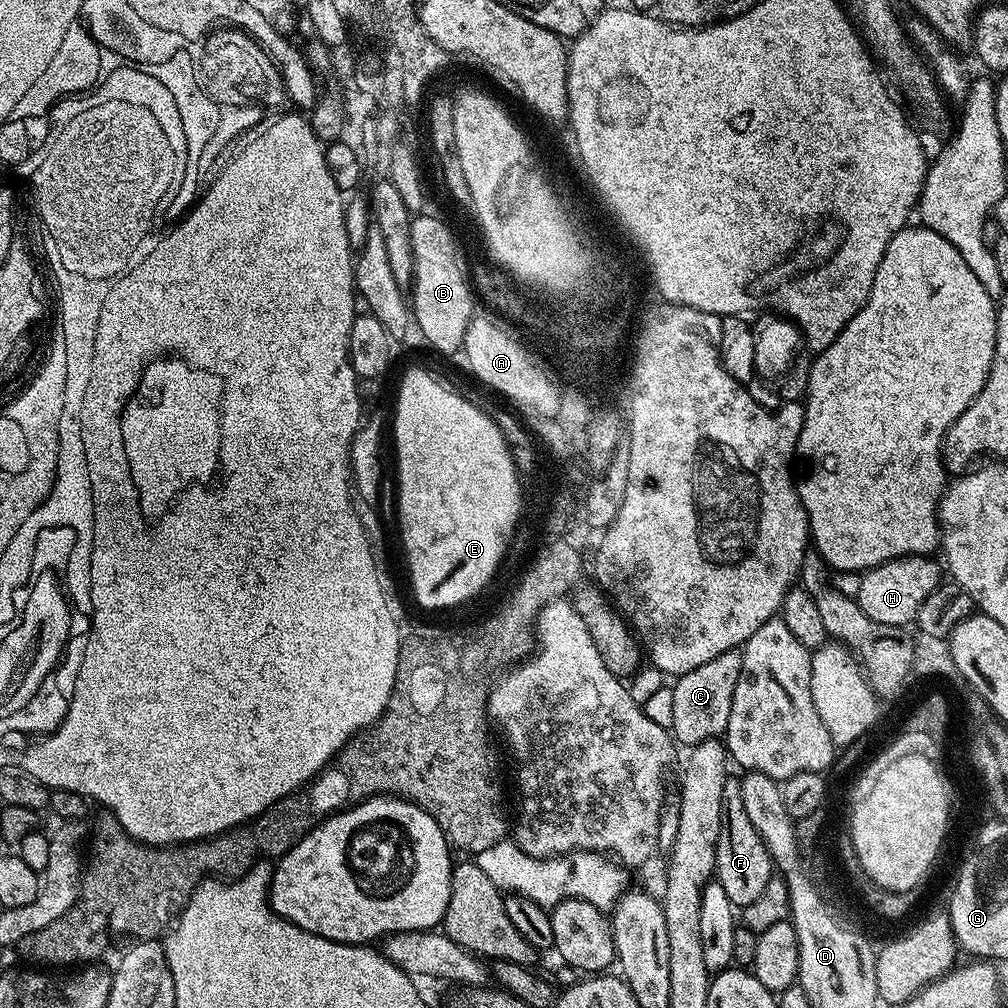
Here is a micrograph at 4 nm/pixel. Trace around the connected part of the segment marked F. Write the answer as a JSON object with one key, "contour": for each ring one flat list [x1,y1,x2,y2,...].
{"contour":[[730,778,722,790,722,822,716,843,715,883,726,890,726,898,730,898,732,905,741,910,758,898,758,894,761,894,773,877,772,855,766,850,764,839,758,830,754,830,754,822,750,822,750,817,742,806,740,781]]}

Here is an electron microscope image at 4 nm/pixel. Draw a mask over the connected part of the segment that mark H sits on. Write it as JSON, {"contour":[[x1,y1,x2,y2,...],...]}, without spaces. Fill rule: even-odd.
{"contour":[[931,555,903,556,869,568,861,575,861,586,855,596,862,613,874,622,890,628,899,629,902,624,908,623,911,625,915,621,919,607,942,583,941,565,936,565,932,559]]}

